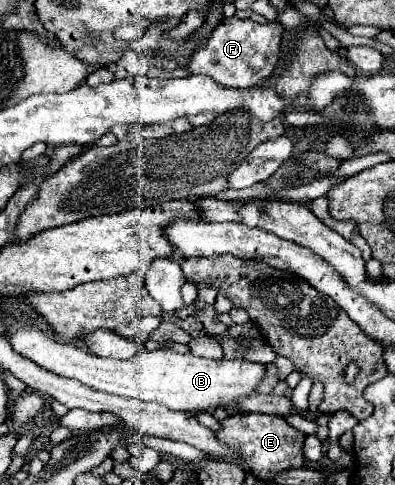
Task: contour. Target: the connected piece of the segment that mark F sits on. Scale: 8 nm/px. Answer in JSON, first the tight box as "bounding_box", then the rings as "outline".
{"bounding_box":[189,19,283,89],"outline":[[[223,19],[215,29],[207,45],[199,47],[189,61],[189,75],[209,75],[213,81],[233,89],[249,89],[253,85],[261,85],[277,67],[281,57],[281,39],[283,25],[279,21],[271,21],[267,25],[255,23],[251,19]]]}

